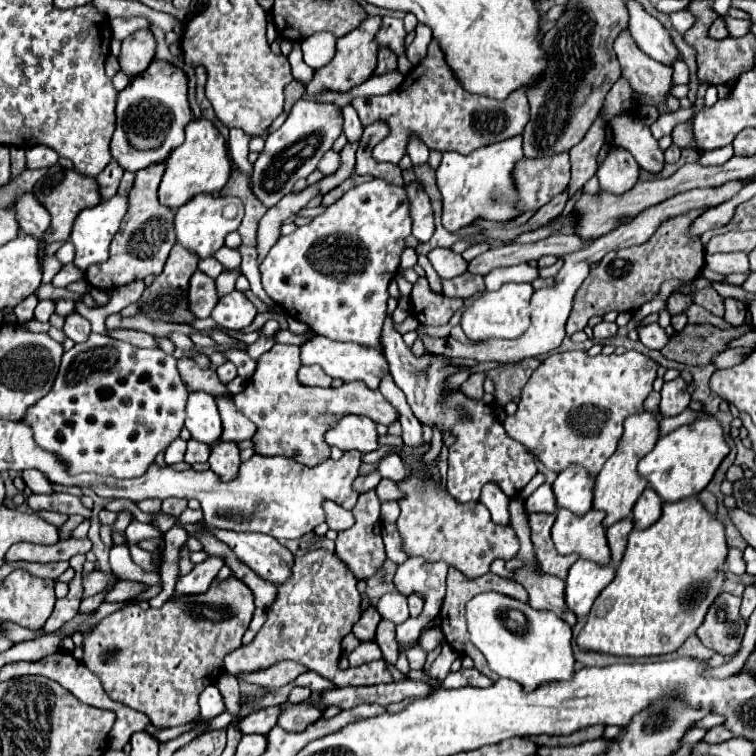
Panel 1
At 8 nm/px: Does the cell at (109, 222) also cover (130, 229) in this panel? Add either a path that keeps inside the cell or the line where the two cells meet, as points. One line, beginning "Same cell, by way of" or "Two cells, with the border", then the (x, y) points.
Two cells, with the border (85, 272), (89, 266), (106, 262), (109, 259), (111, 240), (119, 231), (122, 221), (127, 215), (128, 195)

